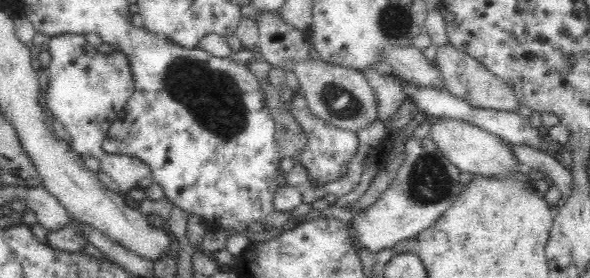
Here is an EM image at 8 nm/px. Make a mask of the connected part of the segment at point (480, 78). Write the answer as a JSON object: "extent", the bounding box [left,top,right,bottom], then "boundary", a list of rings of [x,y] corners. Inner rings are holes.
{"extent":[435,44,519,113],"boundary":[[[452,44],[438,47],[435,61],[440,70],[440,76],[444,80],[444,87],[450,93],[463,98],[472,107],[482,109],[495,109],[496,111],[511,111],[516,113],[519,101],[516,99],[514,90],[491,71],[488,71],[477,59],[467,53],[461,53]]]}

